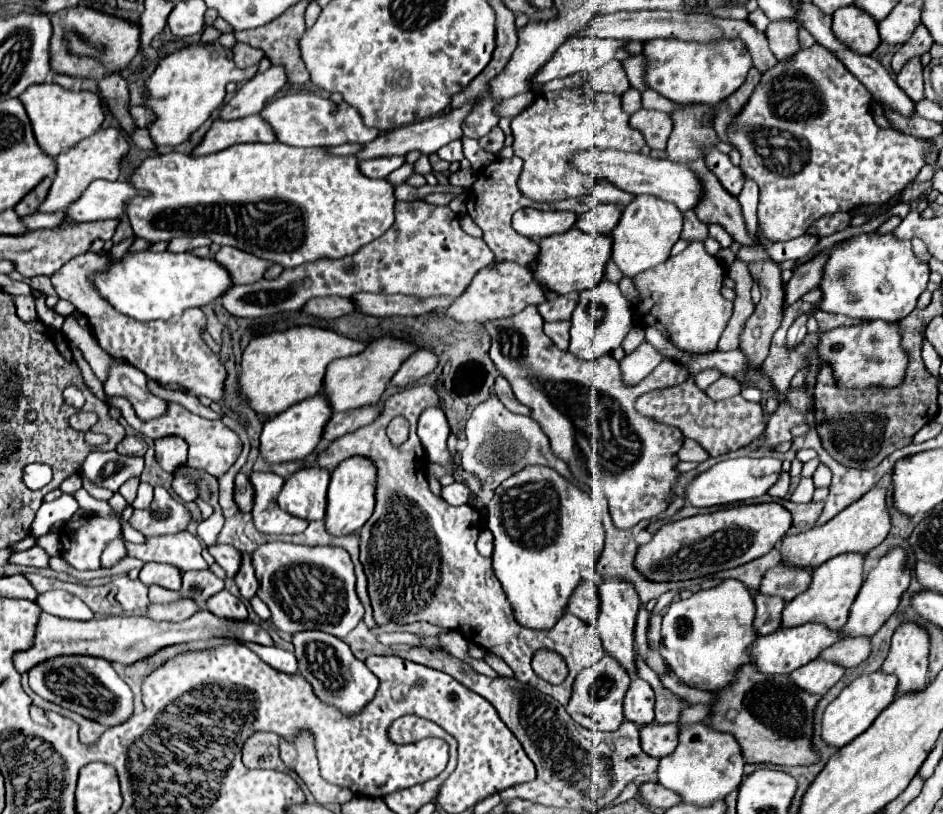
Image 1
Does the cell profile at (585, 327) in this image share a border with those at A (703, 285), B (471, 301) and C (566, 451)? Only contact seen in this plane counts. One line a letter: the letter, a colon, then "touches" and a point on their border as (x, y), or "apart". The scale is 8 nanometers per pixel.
A: touches (635, 315)
B: apart
C: touches (587, 362)

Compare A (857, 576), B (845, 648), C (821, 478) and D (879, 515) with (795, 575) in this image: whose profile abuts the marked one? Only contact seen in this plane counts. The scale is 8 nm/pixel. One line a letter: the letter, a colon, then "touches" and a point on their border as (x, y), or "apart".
A: touches (803, 591)
B: apart
C: apart
D: touches (797, 565)

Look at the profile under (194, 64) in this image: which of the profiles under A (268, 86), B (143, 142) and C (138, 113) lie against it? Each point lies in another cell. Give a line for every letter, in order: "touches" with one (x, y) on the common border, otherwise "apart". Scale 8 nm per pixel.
A: touches (250, 78)
B: touches (151, 137)
C: touches (153, 113)

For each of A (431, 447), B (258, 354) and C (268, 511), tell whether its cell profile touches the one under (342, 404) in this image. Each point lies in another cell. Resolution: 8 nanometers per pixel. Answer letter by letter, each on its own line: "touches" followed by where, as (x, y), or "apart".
A: apart
B: touches (337, 359)
C: apart

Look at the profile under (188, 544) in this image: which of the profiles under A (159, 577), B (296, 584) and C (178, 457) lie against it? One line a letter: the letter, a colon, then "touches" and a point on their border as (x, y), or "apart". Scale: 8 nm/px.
A: touches (165, 563)
B: apart
C: apart

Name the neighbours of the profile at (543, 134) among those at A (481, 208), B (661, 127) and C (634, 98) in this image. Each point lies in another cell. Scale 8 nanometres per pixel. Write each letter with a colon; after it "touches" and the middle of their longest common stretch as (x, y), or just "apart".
A: touches (535, 199)
B: touches (636, 130)
C: touches (622, 108)

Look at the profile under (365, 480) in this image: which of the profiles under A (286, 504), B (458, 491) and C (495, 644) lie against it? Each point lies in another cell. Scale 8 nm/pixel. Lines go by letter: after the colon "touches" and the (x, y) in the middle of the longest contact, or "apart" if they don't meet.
A: touches (326, 496)
B: apart
C: touches (375, 483)

